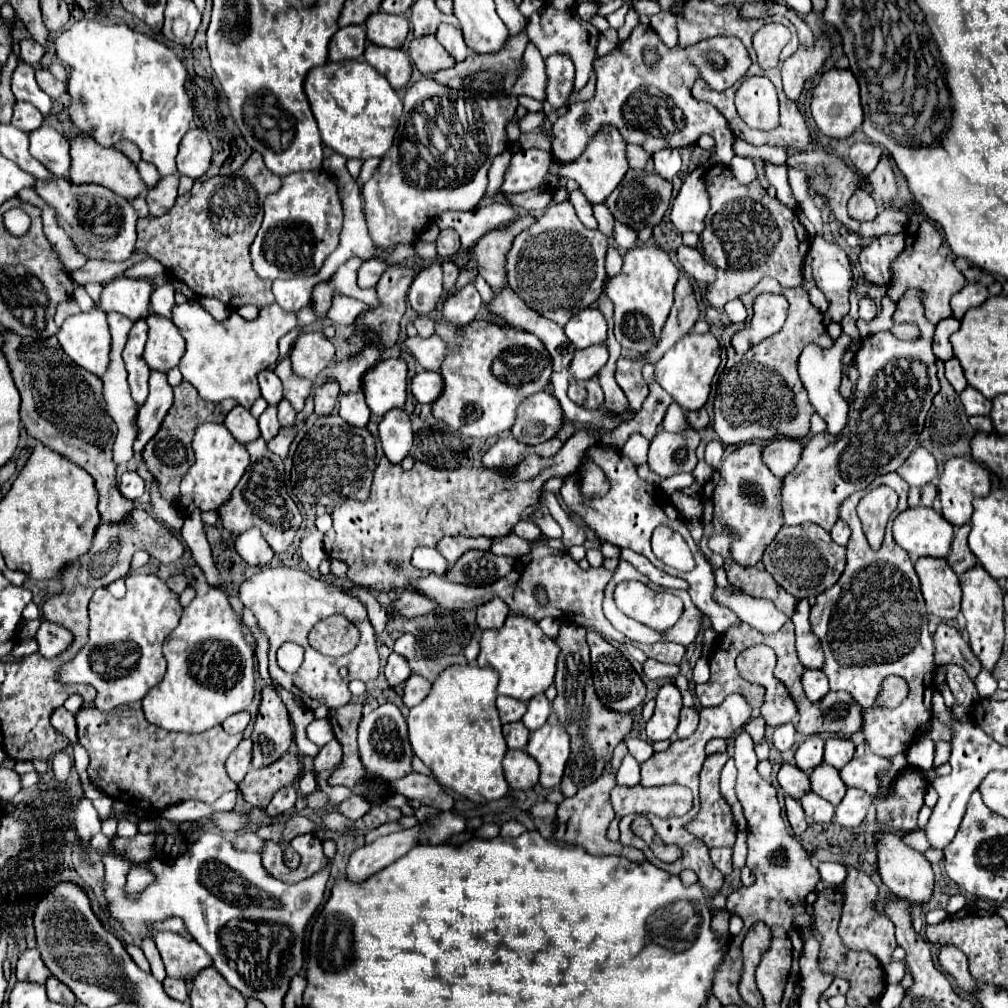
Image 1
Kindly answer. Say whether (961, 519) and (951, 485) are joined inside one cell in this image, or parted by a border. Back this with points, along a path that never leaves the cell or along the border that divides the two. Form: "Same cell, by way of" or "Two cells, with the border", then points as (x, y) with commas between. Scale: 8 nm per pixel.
Same cell, by way of (956, 502)

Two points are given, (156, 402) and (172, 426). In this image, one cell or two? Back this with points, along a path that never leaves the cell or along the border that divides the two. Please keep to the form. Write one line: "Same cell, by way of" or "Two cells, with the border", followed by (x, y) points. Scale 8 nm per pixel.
Two cells, with the border (140, 455), (145, 450), (147, 443), (159, 432), (167, 413), (173, 406), (173, 388)

